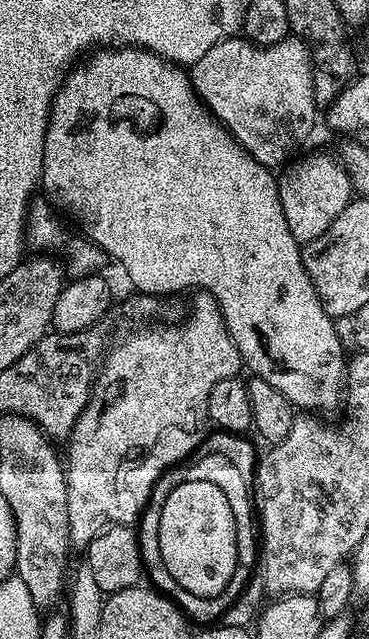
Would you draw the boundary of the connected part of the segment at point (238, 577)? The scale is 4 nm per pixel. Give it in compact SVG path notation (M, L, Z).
M172 468L172 478L167 478L165 474L161 476L156 482L156 485L152 488L152 494L148 497L148 505L144 508L144 513L138 523L138 537L140 540L140 553L142 555L142 566L148 574L153 578L155 585L159 587L161 591L167 597L171 598L181 611L189 619L195 620L195 618L212 618L208 620L216 620L220 613L235 600L240 594L240 589L248 582L248 577L254 574L254 571L258 566L258 538L246 538L246 540L236 540L236 547L238 548L238 556L236 557L236 563L240 564L240 570L234 568L234 576L230 580L230 584L221 592L218 596L212 598L212 606L192 606L192 602L188 602L188 598L184 598L186 588L182 588L182 584L172 586L172 582L168 582L168 575L170 572L166 570L160 570L160 561L162 556L160 555L160 549L158 548L158 539L156 538L156 514L160 514L160 502L164 502L164 494L168 494L168 490L171 490L176 485L176 469Z

